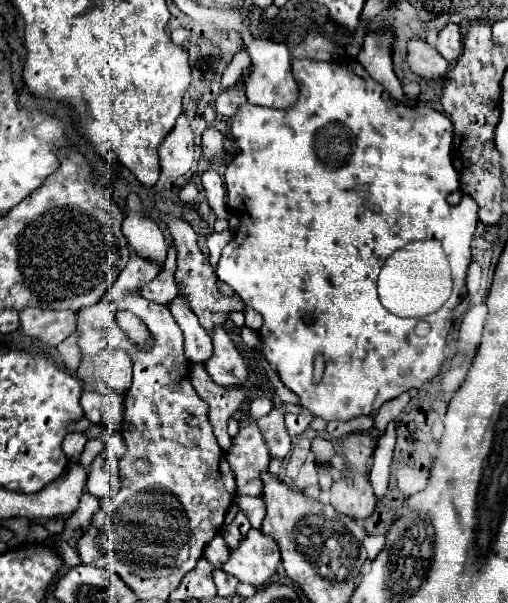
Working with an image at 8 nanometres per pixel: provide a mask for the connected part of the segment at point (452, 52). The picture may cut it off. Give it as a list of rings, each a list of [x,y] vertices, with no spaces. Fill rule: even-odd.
[[[446,24],[438,36],[438,44],[436,44],[436,50],[450,62],[458,60],[462,50],[464,50],[464,44],[462,44],[462,32],[460,32],[460,26],[456,24]]]

